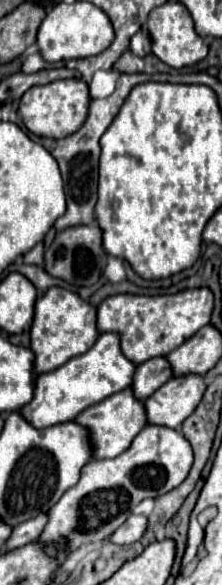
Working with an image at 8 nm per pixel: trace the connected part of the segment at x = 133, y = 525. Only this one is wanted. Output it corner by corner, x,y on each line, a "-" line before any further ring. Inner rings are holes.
130,515
110,537
110,541
114,541
116,545
132,545
136,543
144,531
148,529
148,517
144,515

